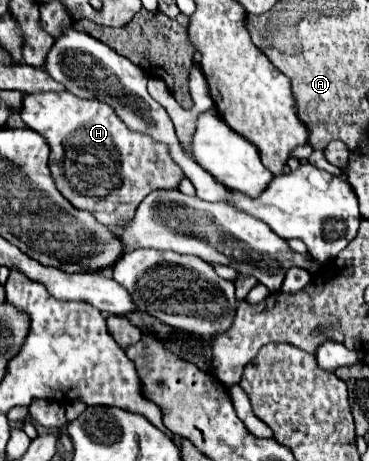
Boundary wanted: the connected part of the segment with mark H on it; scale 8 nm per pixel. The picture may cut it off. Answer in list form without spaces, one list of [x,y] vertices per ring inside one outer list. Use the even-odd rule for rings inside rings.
[[[68,91],[28,95],[22,105],[20,117],[26,125],[34,125],[36,131],[58,131],[58,139],[50,141],[50,149],[52,149],[50,171],[52,171],[56,189],[60,193],[64,193],[64,197],[72,205],[76,205],[76,209],[92,213],[98,223],[102,223],[110,229],[132,219],[136,205],[140,205],[140,201],[150,191],[174,189],[174,187],[178,187],[180,179],[184,177],[184,173],[172,161],[166,145],[160,145],[140,133],[128,131],[128,127],[112,113],[112,107],[108,107],[100,101],[84,101],[78,97],[72,97],[72,93],[68,93]]]

